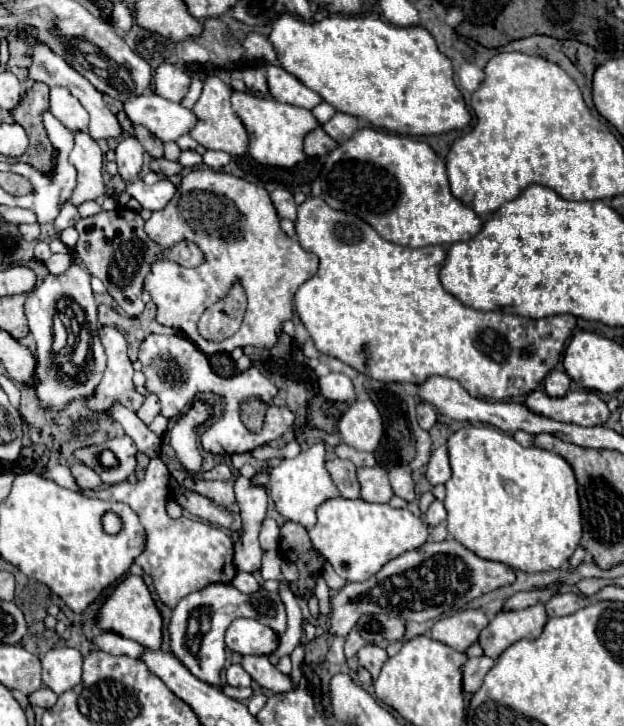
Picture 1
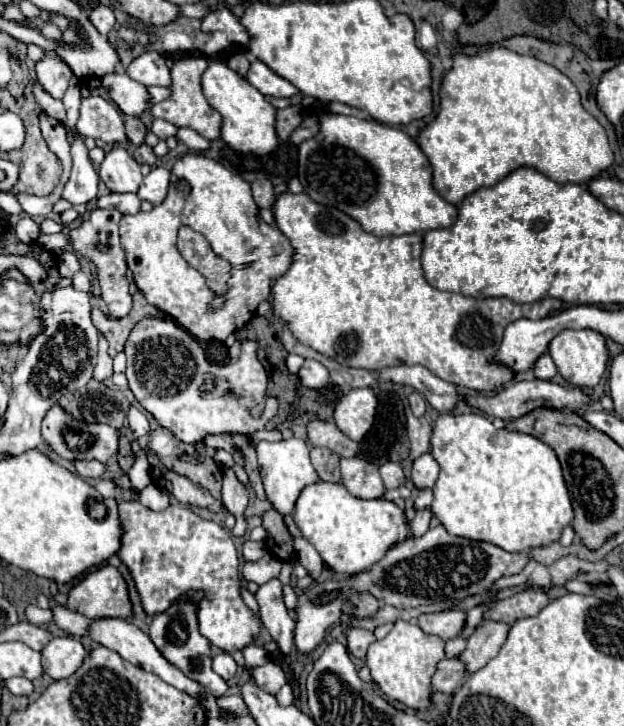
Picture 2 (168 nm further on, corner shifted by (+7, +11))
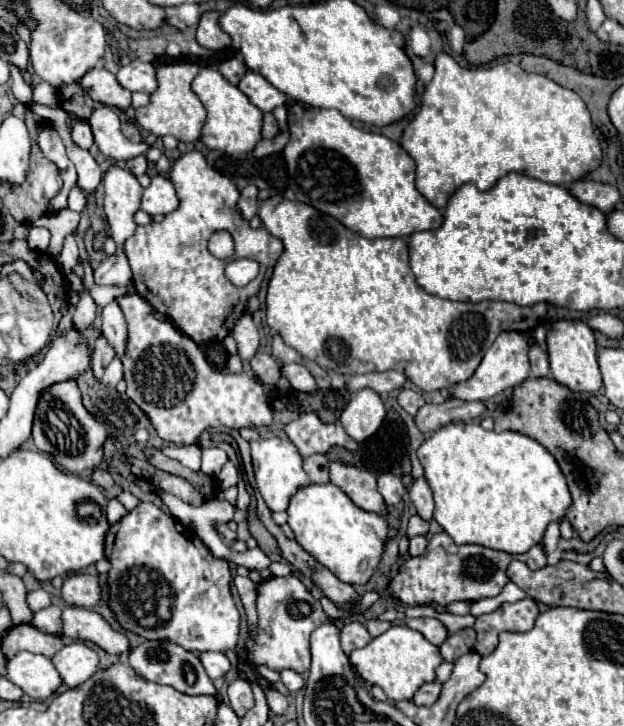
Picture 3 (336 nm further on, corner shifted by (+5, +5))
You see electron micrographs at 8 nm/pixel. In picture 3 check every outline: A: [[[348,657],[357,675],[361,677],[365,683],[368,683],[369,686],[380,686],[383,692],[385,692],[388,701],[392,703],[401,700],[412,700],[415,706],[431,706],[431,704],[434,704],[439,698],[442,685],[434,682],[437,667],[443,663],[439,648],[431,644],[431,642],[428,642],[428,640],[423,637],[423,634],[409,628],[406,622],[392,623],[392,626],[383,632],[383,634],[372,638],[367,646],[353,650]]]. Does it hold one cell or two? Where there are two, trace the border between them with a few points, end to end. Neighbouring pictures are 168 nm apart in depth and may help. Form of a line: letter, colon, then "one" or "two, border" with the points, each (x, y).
A: two, border (433, 682), (427, 681), (423, 683), (414, 692), (412, 699)

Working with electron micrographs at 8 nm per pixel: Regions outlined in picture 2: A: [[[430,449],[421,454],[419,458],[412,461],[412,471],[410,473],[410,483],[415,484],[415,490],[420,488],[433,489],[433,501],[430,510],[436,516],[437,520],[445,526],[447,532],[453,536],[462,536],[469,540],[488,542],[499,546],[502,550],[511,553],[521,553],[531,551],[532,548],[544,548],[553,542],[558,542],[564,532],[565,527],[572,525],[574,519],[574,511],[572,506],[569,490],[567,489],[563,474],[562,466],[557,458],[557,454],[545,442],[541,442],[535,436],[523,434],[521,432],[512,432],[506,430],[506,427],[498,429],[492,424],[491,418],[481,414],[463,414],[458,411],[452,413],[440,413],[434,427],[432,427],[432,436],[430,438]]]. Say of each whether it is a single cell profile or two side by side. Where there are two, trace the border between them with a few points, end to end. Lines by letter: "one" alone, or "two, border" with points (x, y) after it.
A: two, border (431, 448), (431, 453), (439, 466), (433, 488)

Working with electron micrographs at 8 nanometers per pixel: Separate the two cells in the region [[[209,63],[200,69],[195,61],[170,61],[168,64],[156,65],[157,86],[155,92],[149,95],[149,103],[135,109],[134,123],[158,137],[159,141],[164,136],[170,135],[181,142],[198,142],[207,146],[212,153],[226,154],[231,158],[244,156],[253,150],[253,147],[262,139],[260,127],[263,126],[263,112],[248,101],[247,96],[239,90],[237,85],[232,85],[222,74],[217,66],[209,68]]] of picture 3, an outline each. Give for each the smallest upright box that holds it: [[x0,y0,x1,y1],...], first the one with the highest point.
[[134,61,207,142],[191,63,263,158]]

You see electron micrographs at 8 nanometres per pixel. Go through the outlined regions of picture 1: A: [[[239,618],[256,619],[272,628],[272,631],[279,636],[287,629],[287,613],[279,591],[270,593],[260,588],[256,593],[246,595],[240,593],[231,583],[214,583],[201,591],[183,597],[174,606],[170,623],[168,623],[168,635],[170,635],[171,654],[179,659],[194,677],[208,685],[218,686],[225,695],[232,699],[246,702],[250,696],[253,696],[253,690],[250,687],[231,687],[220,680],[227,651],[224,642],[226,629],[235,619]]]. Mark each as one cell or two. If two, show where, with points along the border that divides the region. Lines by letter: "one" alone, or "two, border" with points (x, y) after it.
A: one

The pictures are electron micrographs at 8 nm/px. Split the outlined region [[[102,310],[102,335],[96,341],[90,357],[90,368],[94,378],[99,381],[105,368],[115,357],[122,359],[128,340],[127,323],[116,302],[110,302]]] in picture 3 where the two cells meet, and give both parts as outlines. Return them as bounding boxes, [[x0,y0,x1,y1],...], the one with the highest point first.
[[101,302,128,359],[90,335,115,381]]

